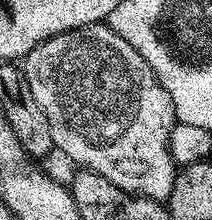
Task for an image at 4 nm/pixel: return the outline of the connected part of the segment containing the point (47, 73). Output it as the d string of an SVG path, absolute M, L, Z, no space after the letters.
M100 23L50 37L22 58L21 72L29 91L33 91L33 99L37 99L37 107L49 119L49 131L53 131L53 143L60 154L63 152L76 161L76 166L92 169L125 191L166 202L177 172L169 151L169 135L177 123L175 108L149 63L121 35Z

